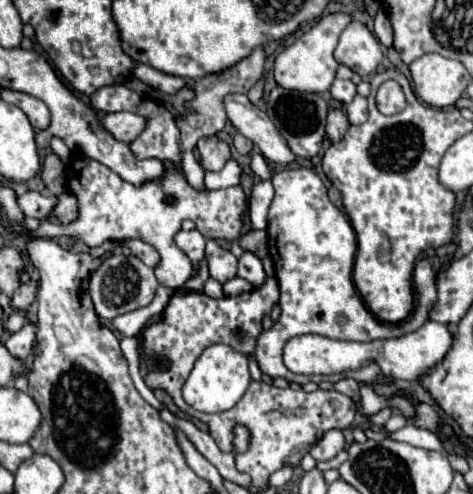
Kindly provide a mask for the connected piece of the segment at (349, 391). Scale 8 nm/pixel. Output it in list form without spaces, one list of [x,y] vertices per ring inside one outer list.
[[[339,380],[337,384],[335,384],[335,390],[337,392],[341,392],[341,394],[347,394],[351,400],[359,400],[359,382],[355,382],[355,380]]]

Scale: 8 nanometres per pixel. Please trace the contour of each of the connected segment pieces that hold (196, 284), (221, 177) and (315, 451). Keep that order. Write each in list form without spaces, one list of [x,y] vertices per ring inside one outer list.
[[[203,260],[203,262],[201,262],[201,268],[199,268],[199,274],[197,274],[195,278],[187,280],[187,284],[183,286],[183,290],[195,290],[195,292],[201,292],[201,290],[203,290],[203,284],[205,284],[205,280],[207,280],[207,278],[209,278],[207,262]]]
[[[229,160],[221,172],[207,172],[205,174],[205,188],[217,190],[217,188],[229,188],[239,184],[243,174],[243,166],[237,160]]]
[[[329,430],[313,448],[311,448],[311,456],[315,460],[331,460],[335,458],[341,450],[345,448],[345,438],[343,438],[343,432],[341,430]]]

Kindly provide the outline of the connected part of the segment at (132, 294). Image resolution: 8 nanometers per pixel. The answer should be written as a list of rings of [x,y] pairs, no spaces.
[[[113,254],[111,258],[103,260],[103,264],[91,274],[89,282],[89,294],[95,306],[95,312],[103,320],[113,320],[119,314],[137,310],[139,306],[149,306],[159,282],[153,274],[153,268],[145,266],[139,258],[135,256],[123,256],[123,254]]]

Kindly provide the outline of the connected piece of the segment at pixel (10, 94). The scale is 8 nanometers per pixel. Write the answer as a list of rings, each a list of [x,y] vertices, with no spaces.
[[[3,90],[1,100],[21,108],[29,116],[29,122],[33,124],[33,128],[45,130],[49,126],[49,108],[41,100],[37,100],[29,94],[21,94],[17,90]]]

